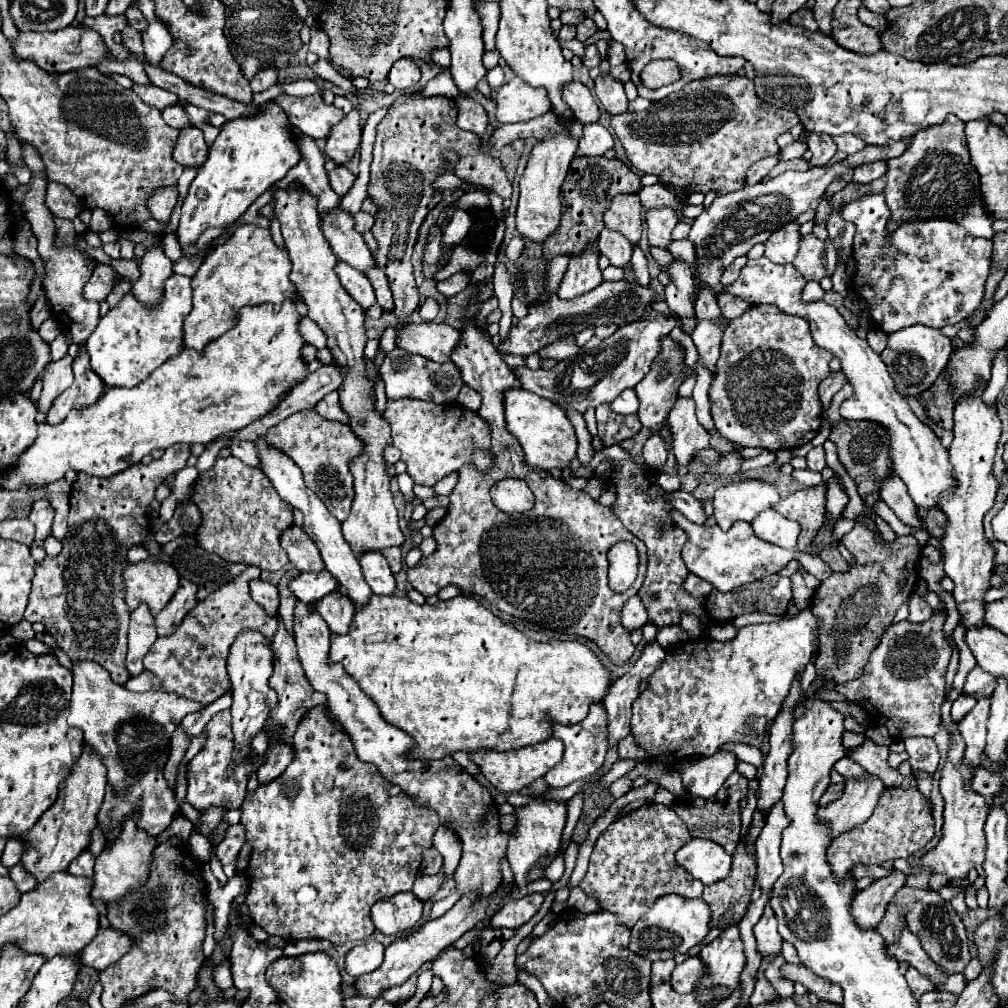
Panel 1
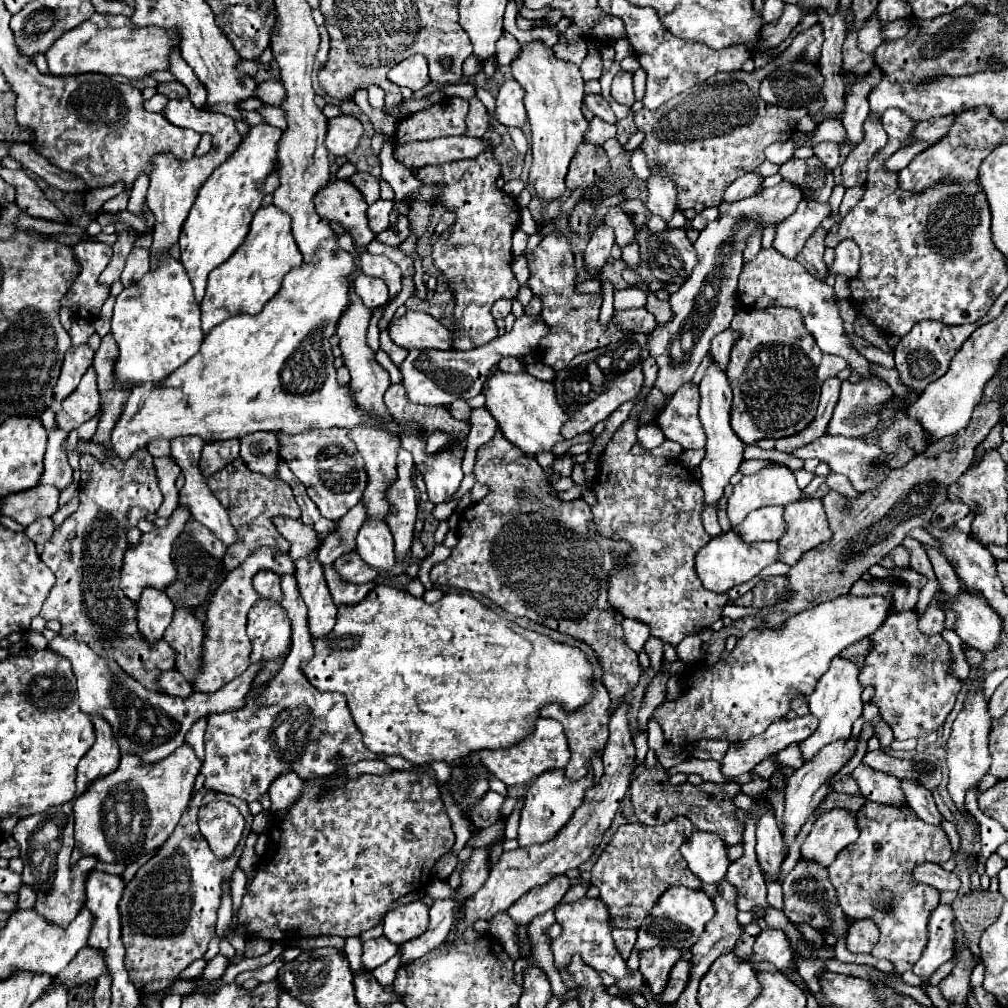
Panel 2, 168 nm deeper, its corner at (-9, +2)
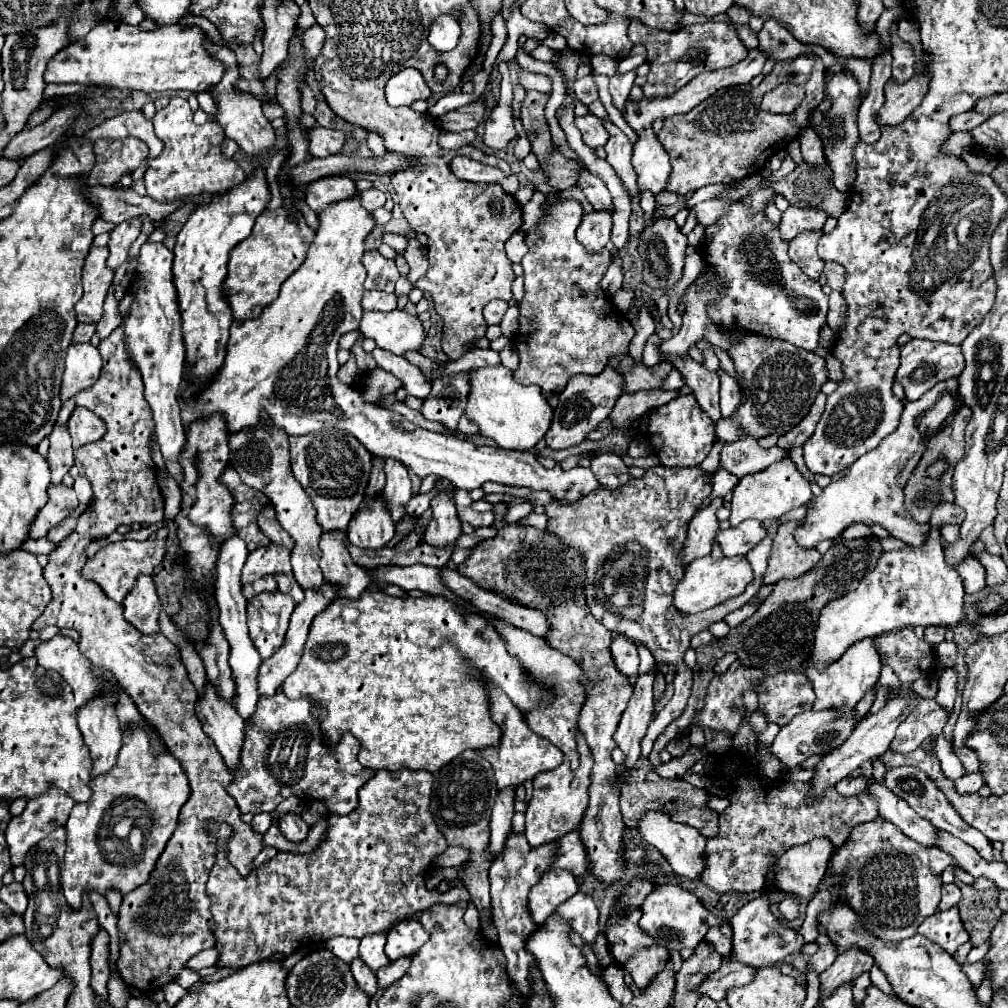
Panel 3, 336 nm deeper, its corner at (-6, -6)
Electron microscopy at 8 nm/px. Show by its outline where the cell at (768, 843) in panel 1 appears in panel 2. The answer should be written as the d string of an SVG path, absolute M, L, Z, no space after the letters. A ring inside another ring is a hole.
M849 737L847 741L835 741L831 745L825 745L819 753L815 753L813 761L807 761L801 769L795 771L795 775L787 781L787 787L785 787L785 815L783 815L783 823L785 823L785 833L783 833L783 839L785 839L785 845L789 847L799 829L803 827L803 823L807 821L807 817L815 811L815 807L825 799L825 795L829 793L829 783L831 783L831 777L835 773L839 773L847 761L855 755L857 751L857 739L859 737Z

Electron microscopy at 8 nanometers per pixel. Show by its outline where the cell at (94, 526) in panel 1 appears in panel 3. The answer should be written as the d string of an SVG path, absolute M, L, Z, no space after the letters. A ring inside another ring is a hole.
M120 327L100 341L98 351L104 361L98 381L74 397L76 405L88 407L106 423L106 433L100 441L74 451L74 465L80 469L80 475L92 483L92 503L78 517L76 529L48 553L44 577L52 587L52 601L46 605L32 629L42 631L48 625L76 629L80 633L80 651L94 665L110 671L116 681L124 685L124 691L136 701L140 713L144 713L144 717L148 717L148 721L152 721L158 729L170 753L182 763L190 779L192 793L180 811L176 831L166 843L150 879L124 895L118 913L120 957L116 967L132 989L152 993L164 989L168 983L174 983L176 975L194 955L216 945L216 935L212 931L214 919L210 911L214 901L206 891L216 849L212 839L204 833L204 821L212 815L228 815L234 819L228 859L242 877L252 871L252 859L264 845L262 835L240 819L236 801L224 793L230 773L216 745L212 745L212 739L202 733L200 721L194 715L194 701L198 693L188 679L178 647L162 633L142 635L124 619L122 605L112 601L98 583L82 575L88 561L84 551L90 541L114 533L120 525L160 523L164 517L164 499L156 483L156 465L148 449L154 431L152 411L144 401L140 373L136 373L132 361L124 357L124 335L120 333Z

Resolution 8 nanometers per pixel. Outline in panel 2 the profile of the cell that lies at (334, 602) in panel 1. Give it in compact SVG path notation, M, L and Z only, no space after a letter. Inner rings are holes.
M331 565L325 567L325 579L327 579L327 585L329 585L329 591L335 599L337 605L355 605L359 603L373 587L375 583L363 583L363 585L351 585L351 583L345 583L345 581L339 581L339 577L335 577L335 573L331 573Z

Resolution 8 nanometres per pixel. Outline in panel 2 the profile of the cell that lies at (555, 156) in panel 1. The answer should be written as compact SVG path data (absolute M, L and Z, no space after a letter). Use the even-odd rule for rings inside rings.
M533 41L531 45L523 47L519 59L513 61L511 71L515 81L519 81L525 89L525 109L533 127L533 163L529 183L535 187L541 199L551 201L565 191L567 167L589 127L585 115L581 113L583 77L577 65L559 61L553 55L553 49L547 49L541 41Z

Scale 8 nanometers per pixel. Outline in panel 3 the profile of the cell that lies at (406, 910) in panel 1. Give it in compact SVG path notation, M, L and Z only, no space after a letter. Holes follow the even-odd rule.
M400 921L386 933L386 937L386 955L390 961L414 955L430 939L420 921Z

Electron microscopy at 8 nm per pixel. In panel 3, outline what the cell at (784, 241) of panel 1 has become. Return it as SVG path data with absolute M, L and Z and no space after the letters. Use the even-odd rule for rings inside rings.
M790 205L782 213L782 221L778 225L780 237L784 237L784 241L790 243L802 231L820 231L824 227L826 219L828 219L828 215L820 209L800 209L796 205Z

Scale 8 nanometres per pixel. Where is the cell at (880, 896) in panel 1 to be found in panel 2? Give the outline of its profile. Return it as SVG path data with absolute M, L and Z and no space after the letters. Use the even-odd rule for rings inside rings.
M871 919L855 921L847 931L847 949L851 953L871 953L879 941L879 929Z

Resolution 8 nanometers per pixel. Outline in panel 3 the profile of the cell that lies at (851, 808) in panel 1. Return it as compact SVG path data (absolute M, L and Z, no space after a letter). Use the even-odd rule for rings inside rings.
M812 839L804 845L788 849L776 867L776 889L782 893L796 893L804 899L818 891L818 883L826 873L826 865L834 855L830 839Z

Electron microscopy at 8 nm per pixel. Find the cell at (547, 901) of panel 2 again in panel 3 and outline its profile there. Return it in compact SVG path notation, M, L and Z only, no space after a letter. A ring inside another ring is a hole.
M548 869L530 889L528 911L536 925L542 925L554 909L578 891L578 883L566 869Z

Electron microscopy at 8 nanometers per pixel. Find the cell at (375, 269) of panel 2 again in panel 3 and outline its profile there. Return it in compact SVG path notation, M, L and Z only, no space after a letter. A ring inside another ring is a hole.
M366 251L362 257L362 265L368 273L368 277L364 281L366 289L394 293L394 283L398 281L400 273L392 259L384 259L378 251Z

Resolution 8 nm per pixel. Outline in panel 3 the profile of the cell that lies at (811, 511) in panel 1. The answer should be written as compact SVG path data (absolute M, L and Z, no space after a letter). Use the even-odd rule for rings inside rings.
M788 521L778 527L774 537L772 553L768 557L768 569L764 573L764 583L778 583L780 579L794 579L808 573L820 559L822 553L816 547L800 547L794 539L794 531L800 527L800 521Z

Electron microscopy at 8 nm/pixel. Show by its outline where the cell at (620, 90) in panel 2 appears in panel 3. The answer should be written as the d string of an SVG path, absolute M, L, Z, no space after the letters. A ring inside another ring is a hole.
M628 71L624 75L614 75L610 79L610 95L612 95L612 103L616 105L616 109L620 109L622 113L626 111L626 101L628 101L628 95L630 95L630 89L634 85L634 77L636 73L634 71Z

